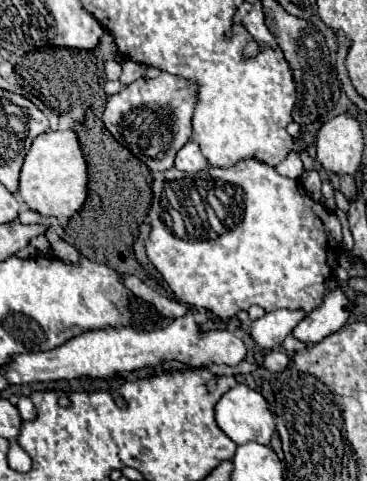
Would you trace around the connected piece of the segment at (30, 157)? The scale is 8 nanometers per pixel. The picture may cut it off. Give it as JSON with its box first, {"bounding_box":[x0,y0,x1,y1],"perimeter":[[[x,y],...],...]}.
{"bounding_box":[18,130,88,220],"perimeter":[[[74,130],[46,132],[32,142],[32,148],[24,158],[18,194],[28,204],[30,210],[42,216],[54,216],[58,220],[64,220],[82,208],[86,200],[86,184],[88,184],[86,160],[82,156],[76,132]]]}

